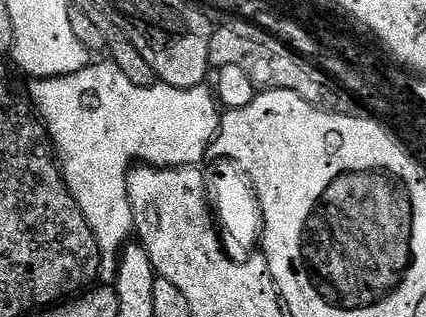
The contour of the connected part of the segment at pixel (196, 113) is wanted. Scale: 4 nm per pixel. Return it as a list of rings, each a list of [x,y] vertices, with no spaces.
[[[109,59],[102,65],[91,63],[83,71],[75,71],[75,75],[43,77],[30,80],[28,84],[27,96],[49,130],[57,163],[71,195],[81,197],[79,207],[83,207],[83,215],[91,231],[101,229],[101,237],[97,241],[113,241],[111,261],[117,261],[121,250],[130,244],[135,233],[127,187],[131,166],[134,163],[152,165],[158,169],[200,166],[210,152],[222,119],[216,96],[210,90],[208,93],[205,85],[176,89],[160,83],[153,83],[153,86],[138,83],[128,77],[120,65]]]

